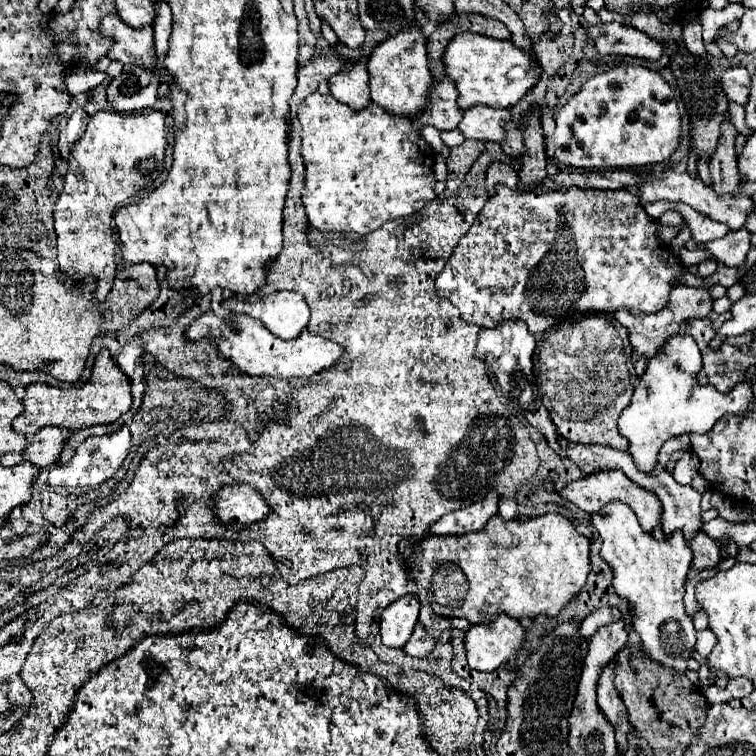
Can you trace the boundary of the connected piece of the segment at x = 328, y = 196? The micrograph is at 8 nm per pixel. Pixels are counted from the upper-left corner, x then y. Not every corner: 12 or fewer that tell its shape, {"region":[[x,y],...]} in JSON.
{"region":[[331,94],[301,102],[303,204],[363,236],[423,210],[413,122]]}

